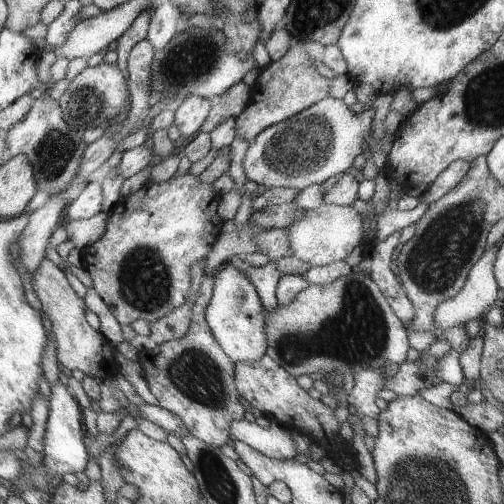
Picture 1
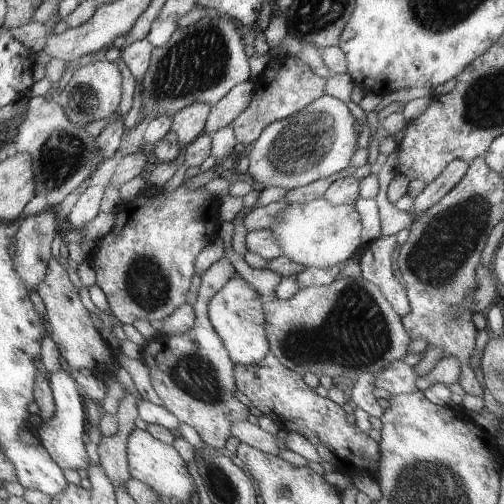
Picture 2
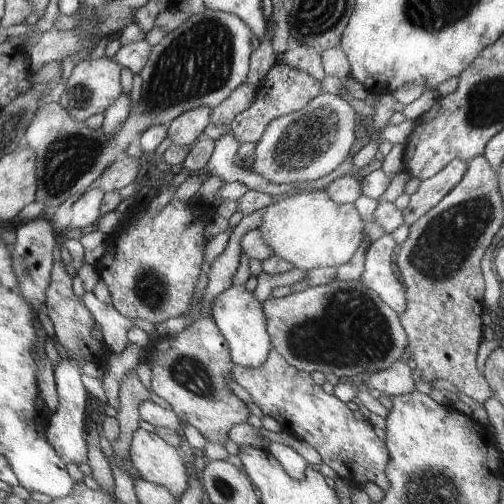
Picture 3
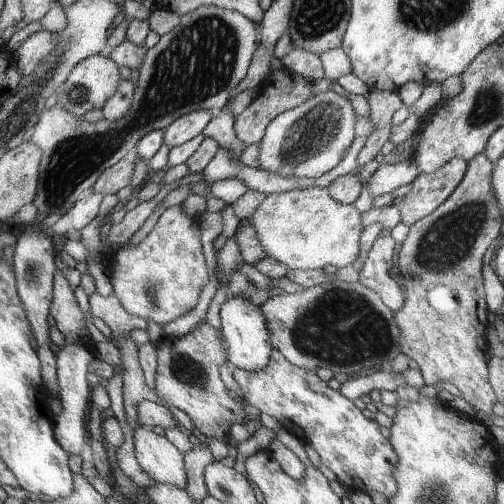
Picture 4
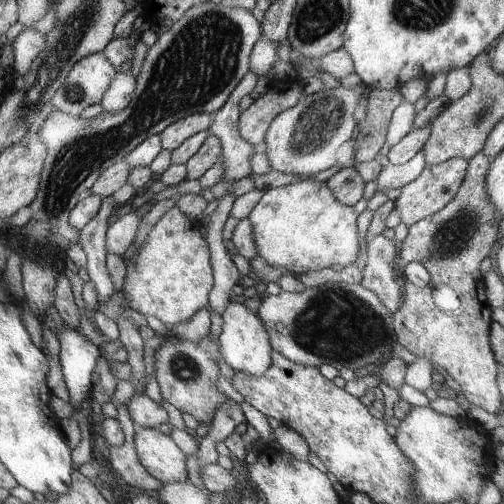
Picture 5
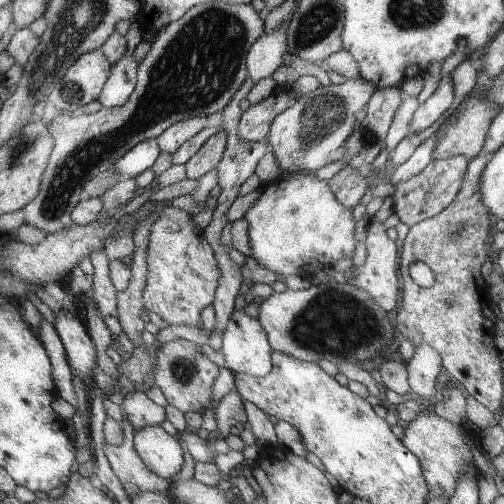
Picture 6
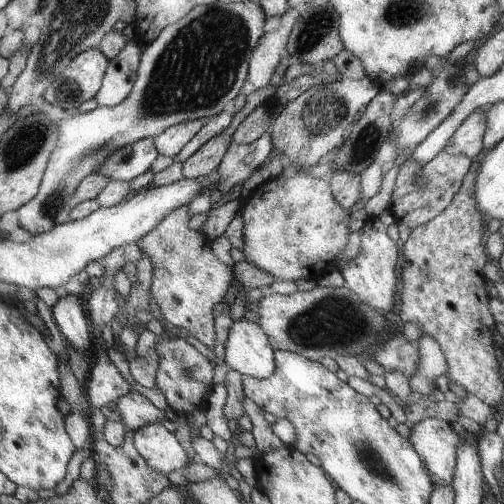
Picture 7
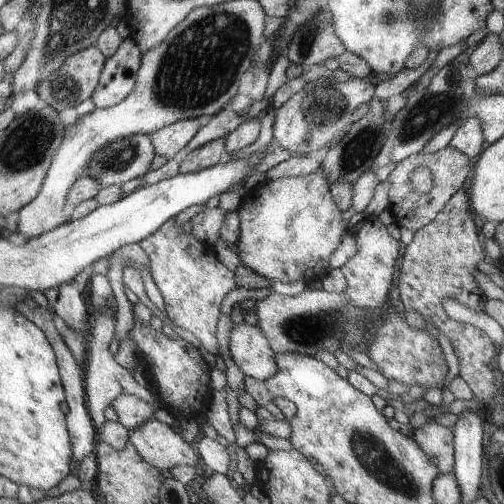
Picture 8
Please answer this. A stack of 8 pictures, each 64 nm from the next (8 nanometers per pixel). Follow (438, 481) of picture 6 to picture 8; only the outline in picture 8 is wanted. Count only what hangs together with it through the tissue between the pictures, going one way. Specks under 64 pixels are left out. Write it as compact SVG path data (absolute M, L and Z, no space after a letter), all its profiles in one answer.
M429 422L417 430L413 430L413 438L417 440L417 444L421 448L425 448L425 452L431 454L431 458L435 458L435 464L439 466L437 470L441 474L455 470L453 468L453 432Z

